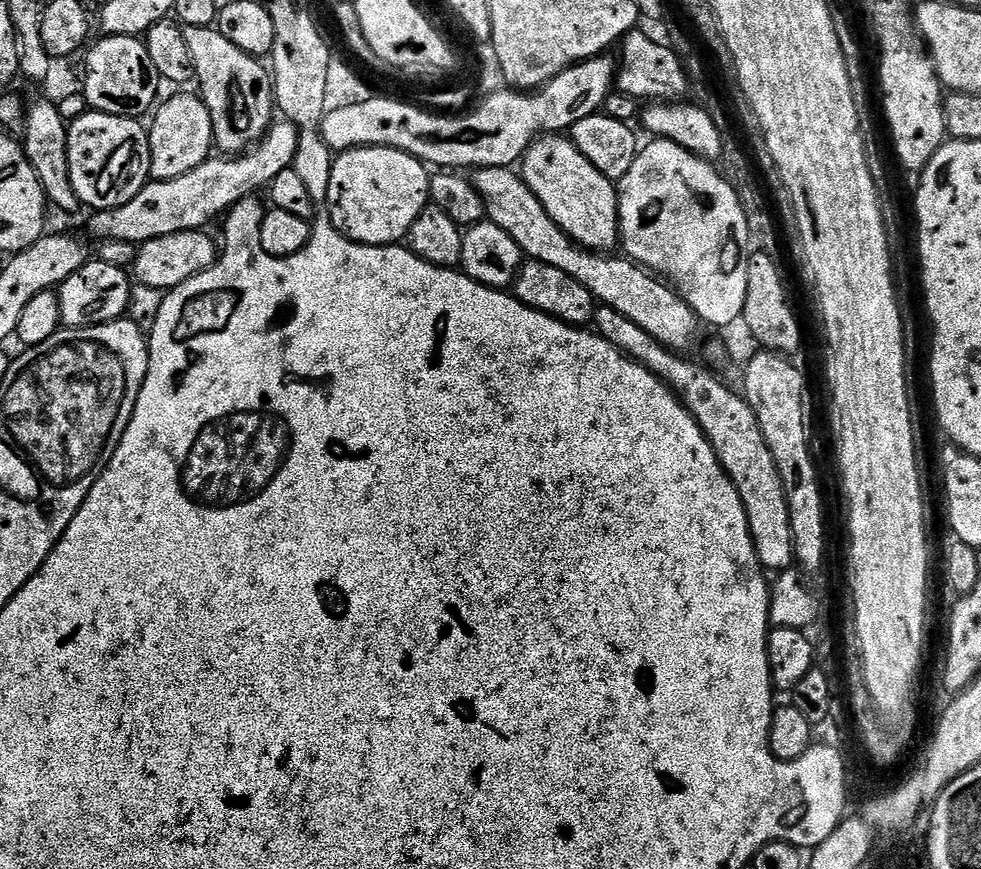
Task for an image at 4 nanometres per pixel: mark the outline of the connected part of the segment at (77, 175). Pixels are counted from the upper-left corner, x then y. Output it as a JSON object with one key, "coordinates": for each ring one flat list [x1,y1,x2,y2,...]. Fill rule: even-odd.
{"coordinates":[[89,110,83,116,68,124,68,169,70,182,74,186,81,205,92,207,92,210,107,210,126,206,130,198,142,191,150,177,150,146,145,125,139,119,130,116,115,116,105,112]]}

